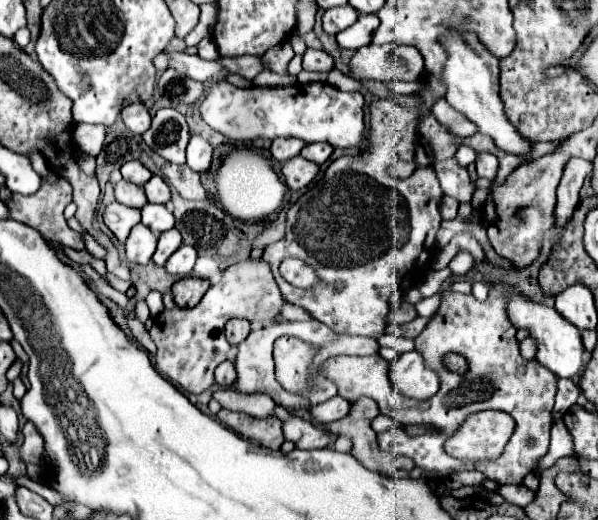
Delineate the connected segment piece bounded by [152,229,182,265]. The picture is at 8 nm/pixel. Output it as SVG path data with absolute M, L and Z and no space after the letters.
M170 229L170 231L162 233L162 235L158 237L158 249L156 249L154 257L152 257L154 263L156 263L156 265L164 265L164 263L168 261L168 257L170 257L180 245L182 245L182 237L180 237L178 229Z

